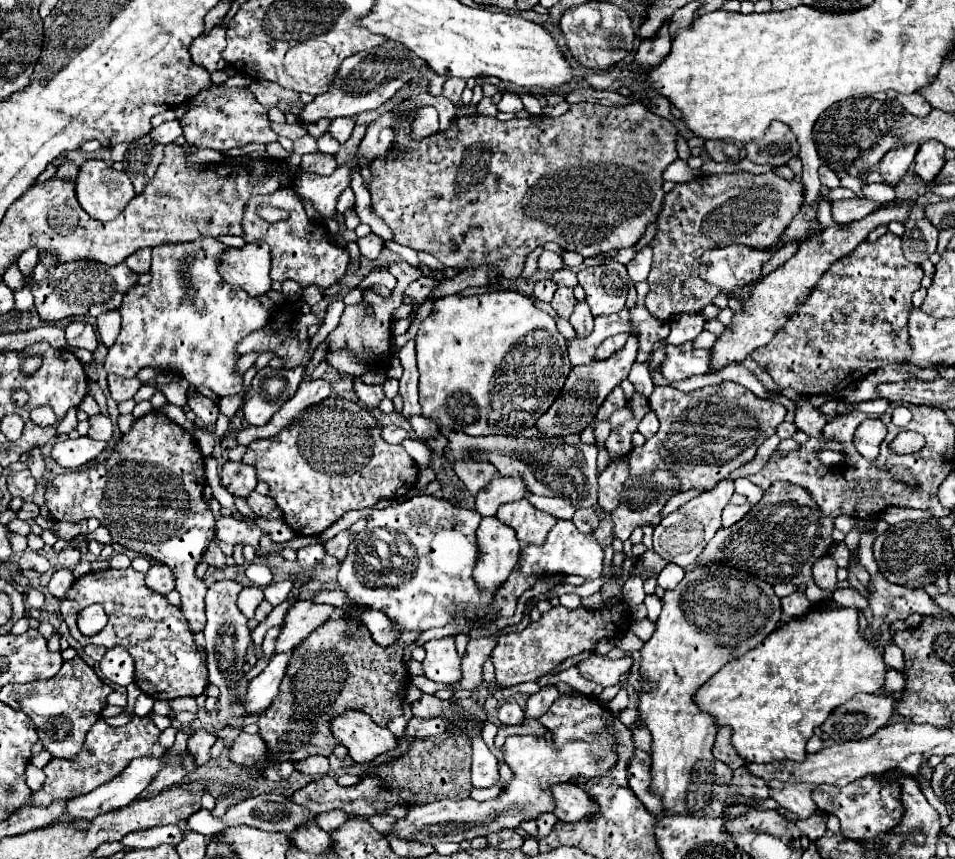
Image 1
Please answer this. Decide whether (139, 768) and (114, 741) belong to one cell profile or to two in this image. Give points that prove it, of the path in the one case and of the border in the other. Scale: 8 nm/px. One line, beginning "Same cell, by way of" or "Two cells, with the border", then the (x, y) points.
Two cells, with the border (101, 785), (105, 785), (118, 777), (128, 767), (130, 761), (133, 761), (135, 758), (148, 755), (160, 756), (165, 753), (165, 750)

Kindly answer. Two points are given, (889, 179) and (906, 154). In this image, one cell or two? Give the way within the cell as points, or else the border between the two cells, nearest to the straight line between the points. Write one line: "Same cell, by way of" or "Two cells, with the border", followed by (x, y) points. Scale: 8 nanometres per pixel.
Same cell, by way of (894, 167)

